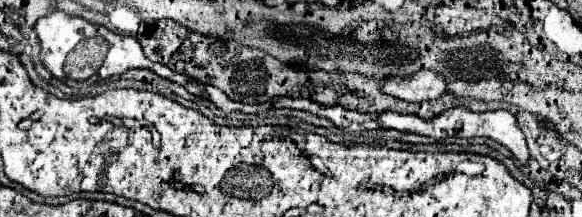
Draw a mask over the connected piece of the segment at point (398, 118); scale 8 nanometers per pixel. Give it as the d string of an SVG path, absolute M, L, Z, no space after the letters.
M307 100L307 112L317 114L317 116L325 116L329 118L335 126L345 128L351 120L351 132L363 132L363 130L379 130L379 128L395 128L401 132L419 132L425 136L431 136L435 140L443 140L445 136L461 136L461 138L473 138L473 136L481 136L481 138L491 138L503 146L507 146L523 164L529 160L529 148L525 144L525 136L517 126L517 120L511 112L507 110L495 110L495 112L471 112L469 108L451 108L441 112L437 118L431 120L423 120L419 116L411 116L411 114L397 114L397 112L383 112L383 116L367 116L365 112L351 112L349 108L339 108L333 106L333 112L325 110L321 104L315 104L311 100Z

